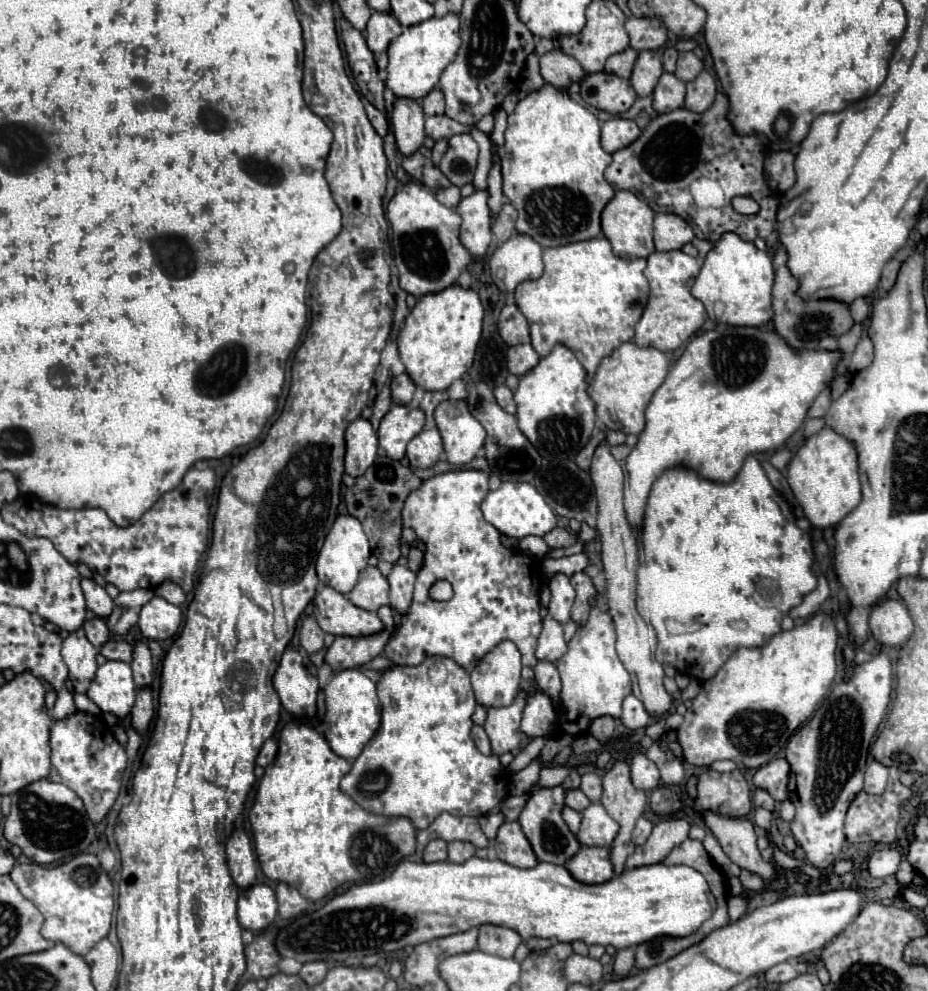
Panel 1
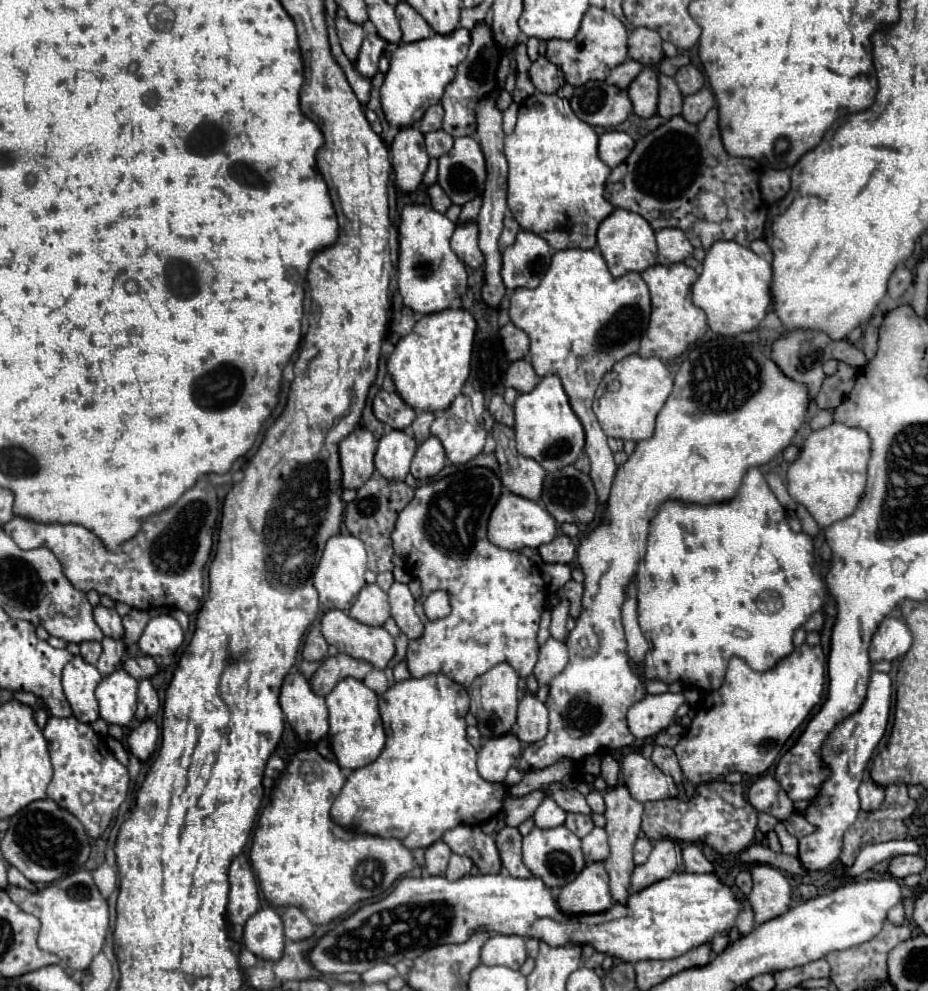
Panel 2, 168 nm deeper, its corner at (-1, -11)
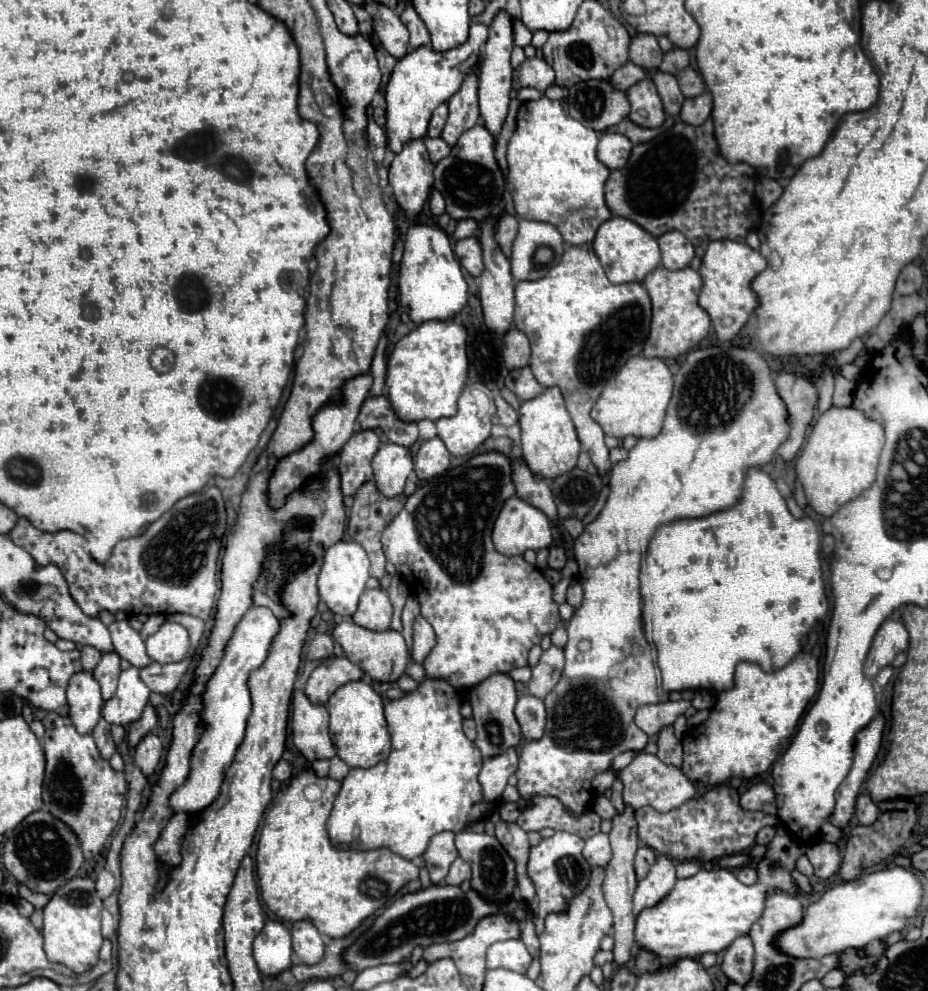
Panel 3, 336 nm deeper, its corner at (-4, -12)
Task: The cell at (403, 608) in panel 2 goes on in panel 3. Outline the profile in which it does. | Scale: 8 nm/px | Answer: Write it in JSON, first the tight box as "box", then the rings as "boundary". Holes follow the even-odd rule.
{"box":[412,617,436,663],"boundary":[[[424,617],[414,619],[414,647],[412,647],[412,659],[416,663],[422,663],[424,657],[432,651],[436,645],[436,635],[432,625]]]}

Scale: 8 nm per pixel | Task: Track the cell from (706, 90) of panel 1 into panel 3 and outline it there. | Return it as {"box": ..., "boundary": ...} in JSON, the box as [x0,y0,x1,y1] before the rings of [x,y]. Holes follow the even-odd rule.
{"box":[680,91,712,125],"boundary":[[[704,91],[702,95],[684,101],[680,117],[682,117],[684,123],[702,125],[708,119],[710,113],[712,113],[712,95],[708,91]]]}

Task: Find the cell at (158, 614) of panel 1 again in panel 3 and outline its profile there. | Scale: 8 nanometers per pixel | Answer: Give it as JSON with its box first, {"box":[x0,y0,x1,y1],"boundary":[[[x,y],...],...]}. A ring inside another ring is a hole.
{"box":[146,621,188,663],"boundary":[[[166,621],[154,635],[146,639],[146,651],[156,663],[182,661],[188,653],[188,631],[172,621]]]}

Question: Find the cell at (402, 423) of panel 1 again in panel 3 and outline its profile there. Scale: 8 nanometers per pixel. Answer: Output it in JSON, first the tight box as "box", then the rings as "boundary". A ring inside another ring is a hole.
{"box":[372,443,414,497],"boundary":[[[386,443],[372,459],[374,481],[386,497],[396,497],[396,493],[404,491],[406,479],[414,469],[414,459],[408,447]]]}

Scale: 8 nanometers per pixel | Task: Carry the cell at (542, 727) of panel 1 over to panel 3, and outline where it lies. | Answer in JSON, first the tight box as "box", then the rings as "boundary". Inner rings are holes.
{"box":[516,695,546,741],"boundary":[[[522,695],[516,703],[516,719],[522,727],[522,737],[528,741],[542,739],[546,727],[544,701],[534,695]]]}

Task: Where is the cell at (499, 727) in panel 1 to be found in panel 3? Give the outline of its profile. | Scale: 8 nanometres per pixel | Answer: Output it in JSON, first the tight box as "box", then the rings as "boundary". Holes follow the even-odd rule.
{"box":[480,747,518,801],"boundary":[[[508,747],[504,753],[496,755],[496,757],[488,757],[482,763],[482,771],[480,771],[480,785],[484,791],[484,799],[486,801],[498,801],[508,777],[516,771],[518,767],[518,753],[514,747]]]}

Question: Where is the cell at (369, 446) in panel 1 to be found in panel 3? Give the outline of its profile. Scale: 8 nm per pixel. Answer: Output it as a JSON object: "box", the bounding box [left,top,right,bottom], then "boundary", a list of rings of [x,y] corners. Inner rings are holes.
{"box":[338,429,380,495],"boundary":[[[364,429],[354,433],[338,455],[342,493],[354,495],[358,487],[372,479],[372,457],[376,455],[380,439],[374,431]]]}

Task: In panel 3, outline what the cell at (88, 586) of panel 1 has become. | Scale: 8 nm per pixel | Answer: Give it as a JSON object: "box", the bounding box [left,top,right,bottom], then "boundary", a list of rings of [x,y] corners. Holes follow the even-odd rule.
{"box":[108,621,152,667],"boundary":[[[114,621],[110,627],[108,627],[110,635],[112,635],[112,643],[114,643],[114,649],[116,653],[130,661],[134,667],[144,667],[144,665],[150,665],[152,659],[148,657],[146,649],[144,649],[144,641],[140,637],[138,631],[134,631],[128,621]]]}

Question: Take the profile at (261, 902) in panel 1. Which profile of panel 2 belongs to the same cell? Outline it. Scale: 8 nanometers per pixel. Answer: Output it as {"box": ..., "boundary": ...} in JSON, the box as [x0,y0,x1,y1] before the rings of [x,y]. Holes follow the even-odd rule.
{"box":[243,908,285,960],"boundary":[[[261,908],[243,930],[243,946],[261,960],[279,960],[285,948],[281,916],[273,908]]]}

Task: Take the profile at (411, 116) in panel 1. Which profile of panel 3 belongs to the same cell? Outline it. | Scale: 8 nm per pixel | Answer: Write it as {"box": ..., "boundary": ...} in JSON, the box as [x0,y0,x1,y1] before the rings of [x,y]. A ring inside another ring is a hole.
{"box":[388,139,434,217],"boundary":[[[410,139],[394,157],[388,169],[388,183],[408,217],[418,215],[424,207],[434,181],[432,171],[434,163],[428,159],[422,139]]]}

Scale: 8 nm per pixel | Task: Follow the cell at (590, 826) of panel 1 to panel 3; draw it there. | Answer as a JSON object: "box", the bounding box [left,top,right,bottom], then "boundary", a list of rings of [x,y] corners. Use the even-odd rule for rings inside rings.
{"box":[584,833,612,867],"boundary":[[[598,833],[594,837],[590,837],[584,845],[584,859],[594,867],[600,865],[604,867],[610,859],[612,859],[612,849],[608,843],[608,835],[606,833]]]}

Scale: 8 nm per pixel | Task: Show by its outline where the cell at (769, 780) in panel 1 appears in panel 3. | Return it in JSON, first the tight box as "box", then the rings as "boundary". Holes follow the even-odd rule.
{"box":[740,783,778,817],"boundary":[[[768,783],[752,785],[746,793],[742,793],[740,805],[742,805],[742,809],[748,809],[748,811],[762,811],[762,813],[768,813],[774,817],[778,815],[776,795]]]}

